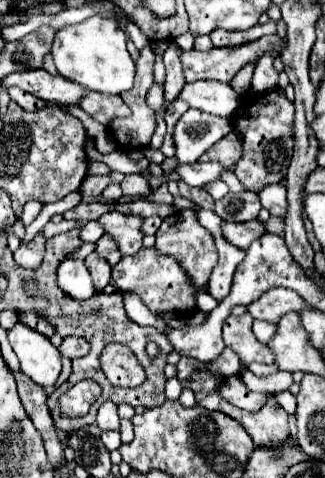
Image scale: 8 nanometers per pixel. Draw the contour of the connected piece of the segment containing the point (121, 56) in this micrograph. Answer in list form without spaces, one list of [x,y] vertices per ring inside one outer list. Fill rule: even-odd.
[[[92,16],[76,26],[66,26],[58,30],[52,46],[52,56],[60,76],[66,80],[78,82],[88,90],[102,94],[122,94],[134,86],[134,60],[126,50],[128,34],[120,26],[116,18]],[[64,30],[70,32],[70,40],[66,40]],[[66,48],[66,50],[60,50]]]

